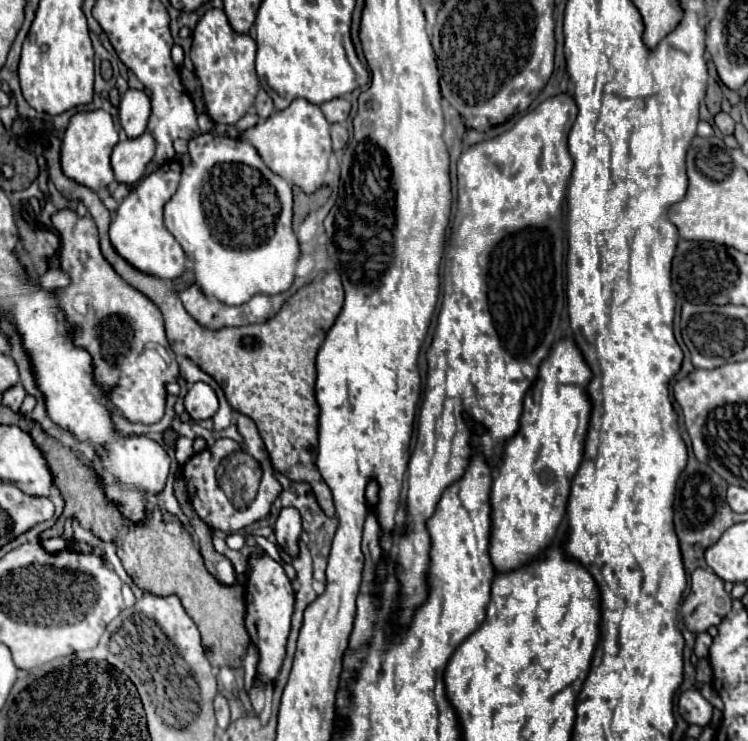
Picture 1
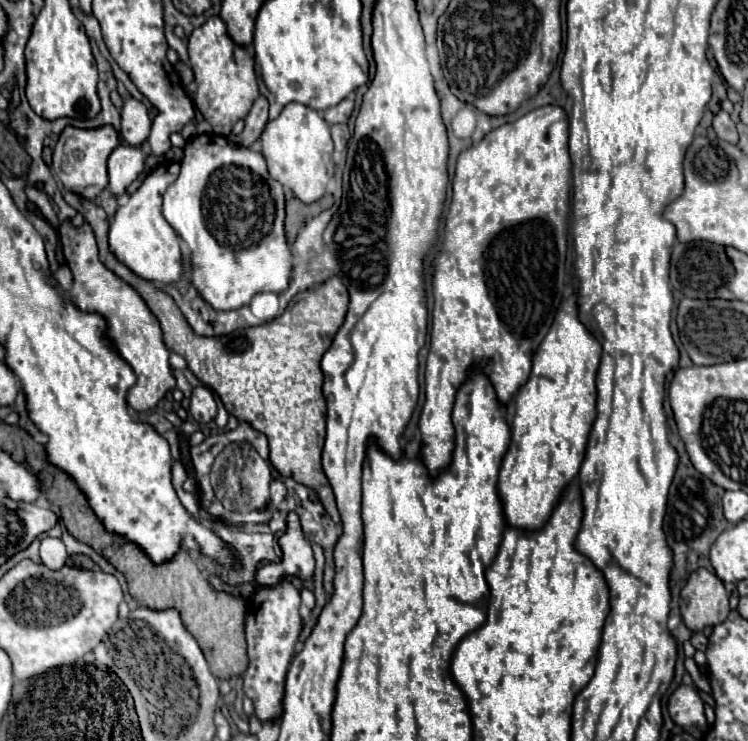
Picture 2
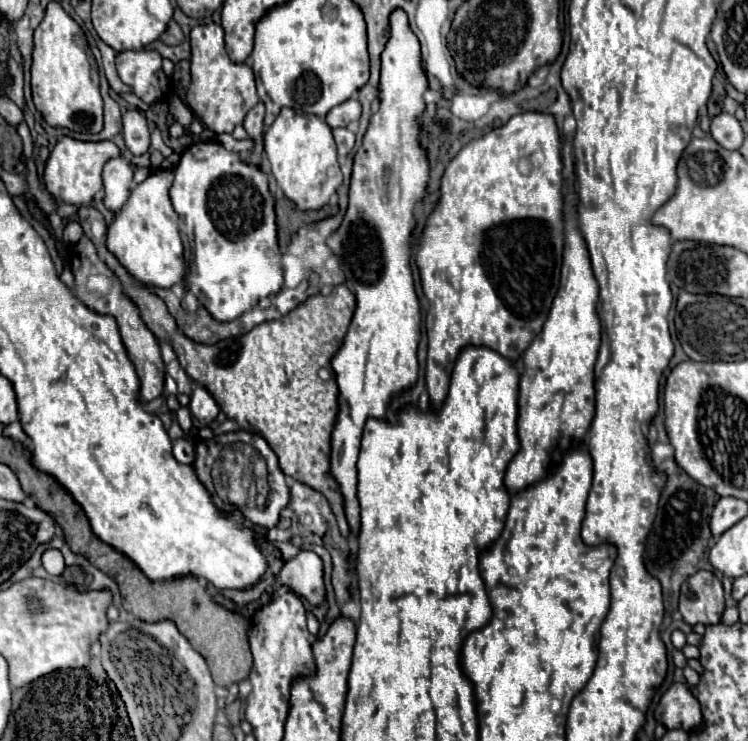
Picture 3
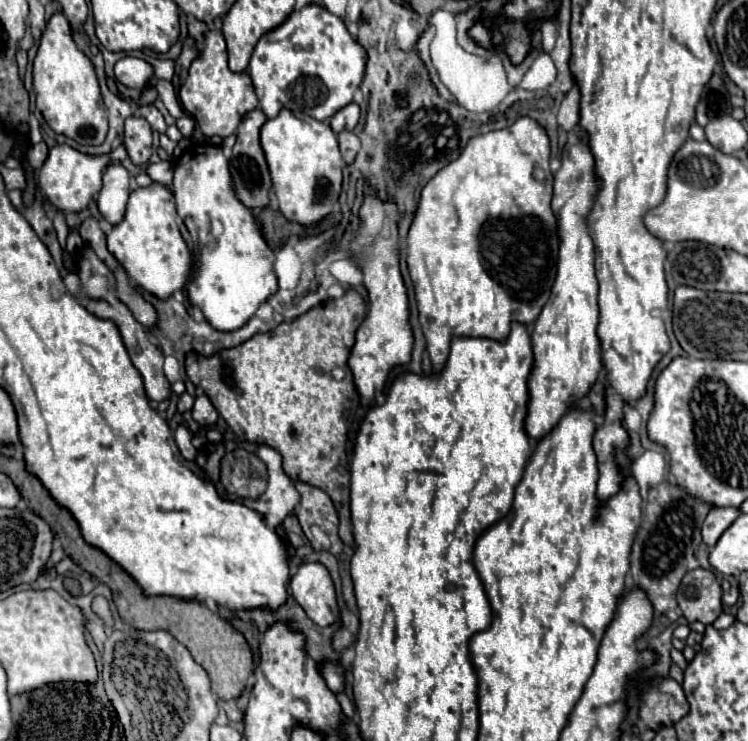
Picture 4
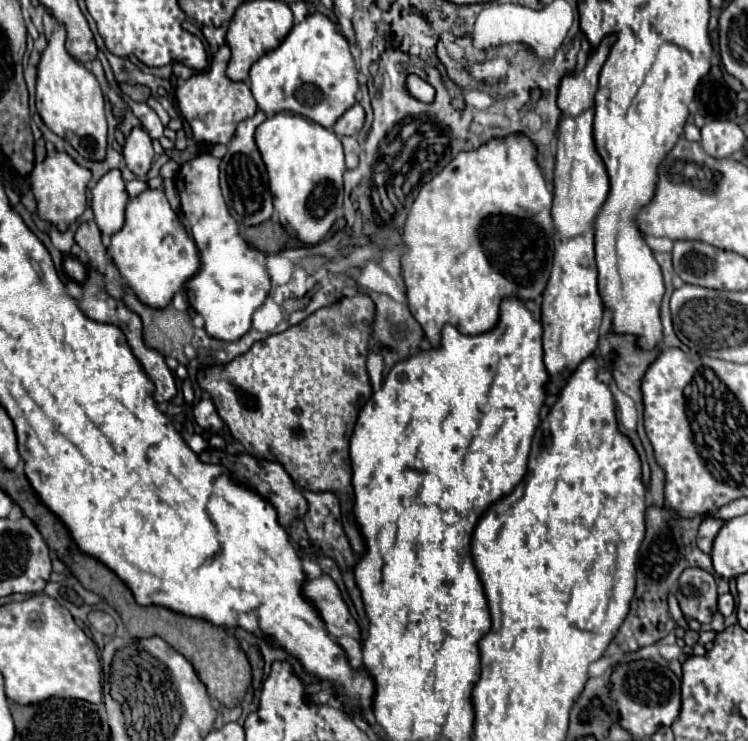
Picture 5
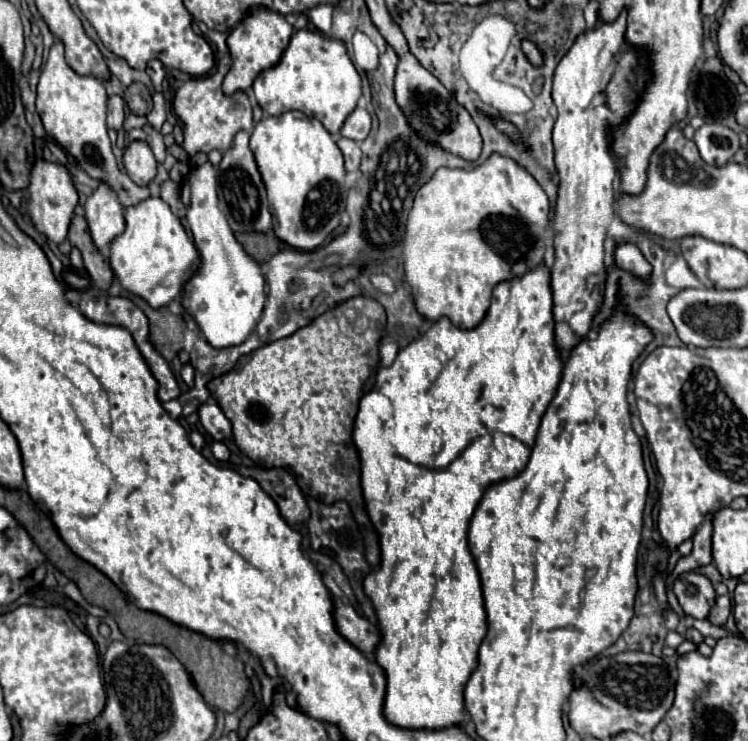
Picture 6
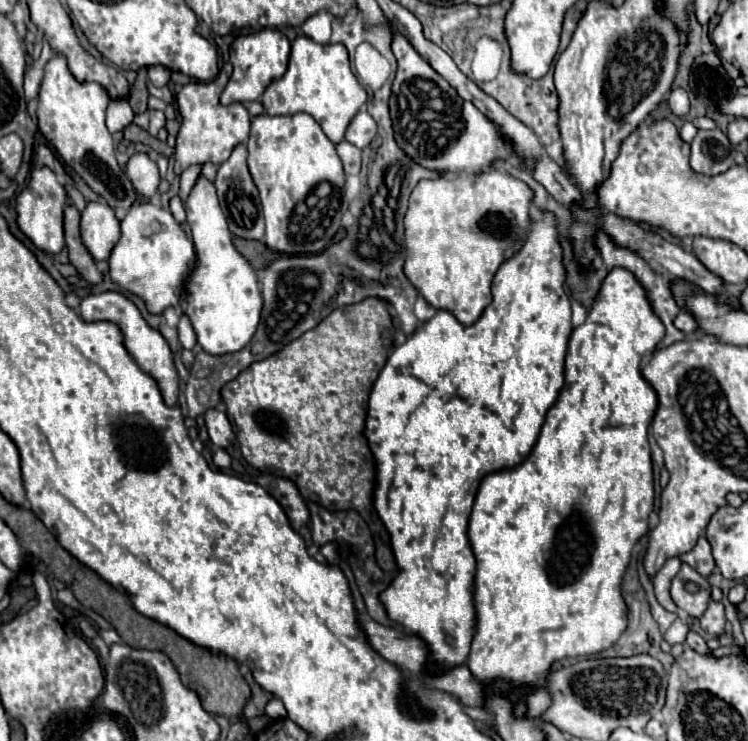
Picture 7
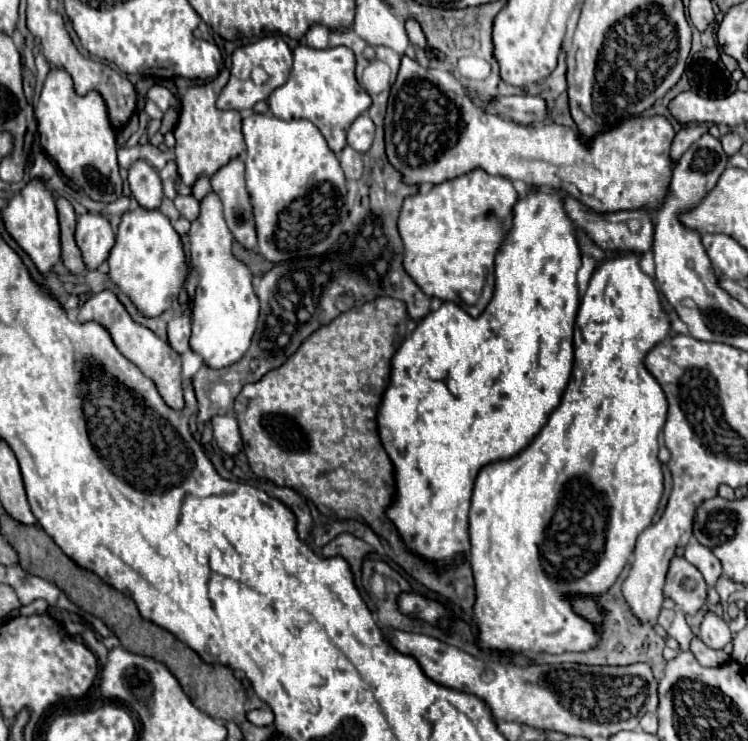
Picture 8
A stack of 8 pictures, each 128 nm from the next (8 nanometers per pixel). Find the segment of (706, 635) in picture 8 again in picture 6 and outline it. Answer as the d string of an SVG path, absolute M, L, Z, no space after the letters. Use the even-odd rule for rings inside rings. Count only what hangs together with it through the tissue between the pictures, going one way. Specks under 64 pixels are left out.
M718 596L718 598L716 598L716 604L714 604L714 608L710 610L710 616L708 616L708 618L710 618L714 624L724 624L726 618L730 616L730 610L732 610L730 598L728 598L728 596Z

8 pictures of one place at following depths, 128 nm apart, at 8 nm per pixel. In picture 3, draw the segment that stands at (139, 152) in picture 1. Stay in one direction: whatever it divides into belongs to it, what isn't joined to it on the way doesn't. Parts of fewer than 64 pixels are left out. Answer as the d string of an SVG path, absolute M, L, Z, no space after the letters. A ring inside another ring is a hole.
M124 156L110 158L110 160L104 164L104 172L102 172L104 190L106 190L104 204L106 204L108 210L118 212L118 210L124 206L124 202L126 202L128 196L130 196L132 176L134 176L132 164L130 164Z

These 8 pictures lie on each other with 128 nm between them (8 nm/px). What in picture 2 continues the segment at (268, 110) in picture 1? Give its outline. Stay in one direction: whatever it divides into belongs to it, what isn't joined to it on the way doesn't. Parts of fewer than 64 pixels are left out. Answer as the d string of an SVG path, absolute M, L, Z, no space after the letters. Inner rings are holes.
M258 96L250 114L246 116L246 126L244 126L242 134L238 134L238 136L232 134L230 140L236 146L252 146L260 138L266 122L268 122L268 100L264 96Z

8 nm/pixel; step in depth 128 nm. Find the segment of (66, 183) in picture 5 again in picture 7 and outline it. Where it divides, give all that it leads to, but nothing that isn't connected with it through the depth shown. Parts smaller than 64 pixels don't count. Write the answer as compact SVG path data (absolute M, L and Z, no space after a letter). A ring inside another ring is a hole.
M46 166L34 168L30 174L28 186L18 194L18 226L20 230L38 246L50 254L58 254L64 248L64 204L66 204L66 190L56 180L54 172Z

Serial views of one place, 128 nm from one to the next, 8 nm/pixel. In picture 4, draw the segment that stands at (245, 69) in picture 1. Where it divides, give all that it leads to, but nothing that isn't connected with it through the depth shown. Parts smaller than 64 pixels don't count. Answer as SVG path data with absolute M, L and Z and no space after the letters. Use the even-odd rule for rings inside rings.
M208 30L204 34L204 50L190 66L188 80L180 88L180 102L190 114L198 128L206 136L230 136L236 132L242 116L258 106L258 98L254 94L252 80L246 72L232 72L228 68L228 54L224 36L218 30Z

